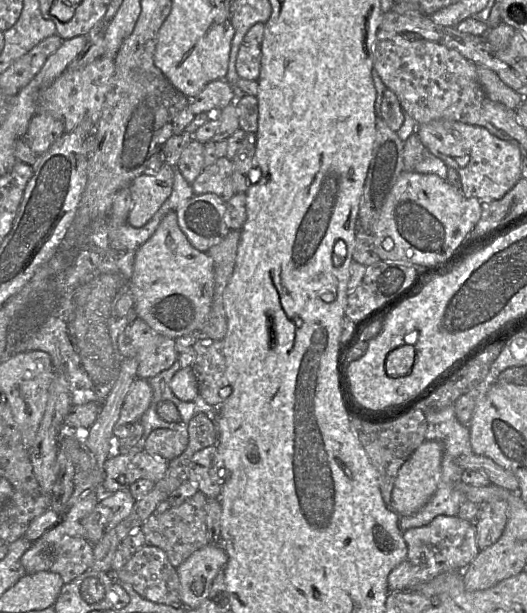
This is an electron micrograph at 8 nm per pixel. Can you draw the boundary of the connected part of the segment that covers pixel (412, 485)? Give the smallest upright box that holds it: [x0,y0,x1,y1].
[390,440,443,517]

